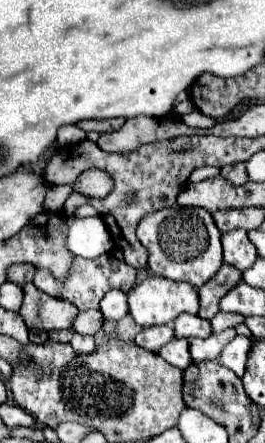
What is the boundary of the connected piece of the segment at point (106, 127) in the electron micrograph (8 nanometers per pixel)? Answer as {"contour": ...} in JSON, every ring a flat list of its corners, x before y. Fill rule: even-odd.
{"contour":[[102,119,102,121,80,121,78,127,84,129,86,133,88,131,98,131,98,133,112,133,112,131,118,131,122,129,126,121,124,119]]}

